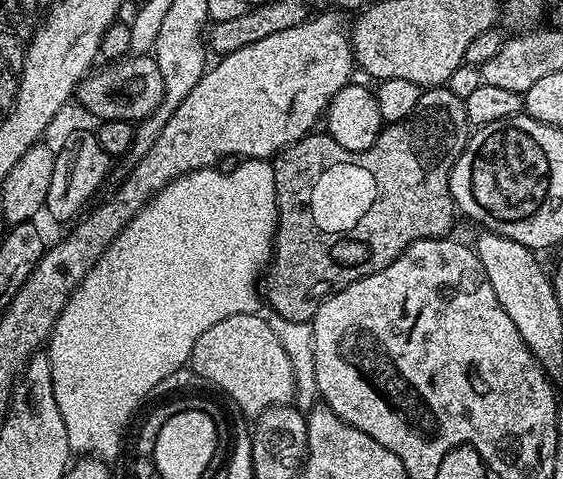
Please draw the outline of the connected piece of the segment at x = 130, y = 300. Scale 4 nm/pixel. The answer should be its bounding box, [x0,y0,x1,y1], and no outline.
[49,158,279,456]

